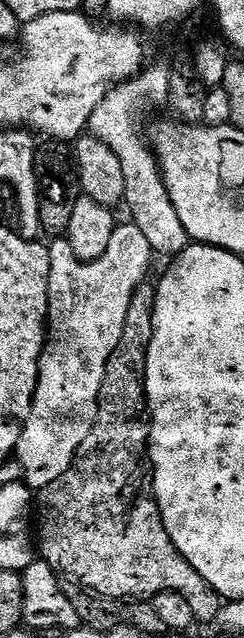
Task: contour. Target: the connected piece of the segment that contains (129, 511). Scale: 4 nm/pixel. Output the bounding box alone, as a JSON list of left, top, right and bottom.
[34,283,222,622]

